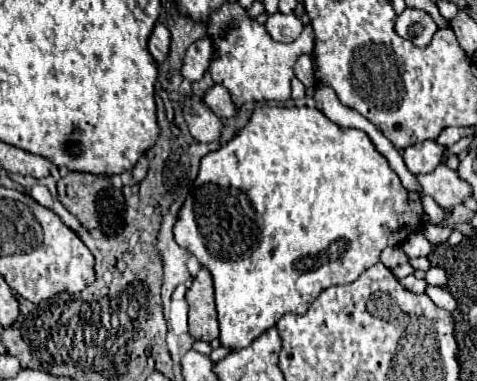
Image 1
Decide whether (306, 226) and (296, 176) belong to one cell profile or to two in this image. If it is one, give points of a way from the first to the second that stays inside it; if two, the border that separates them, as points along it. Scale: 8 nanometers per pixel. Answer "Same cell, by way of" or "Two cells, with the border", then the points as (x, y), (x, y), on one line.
Same cell, by way of (296, 200)

